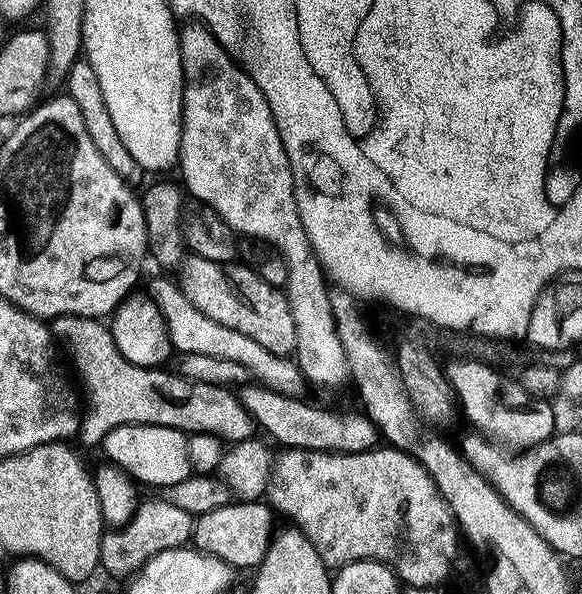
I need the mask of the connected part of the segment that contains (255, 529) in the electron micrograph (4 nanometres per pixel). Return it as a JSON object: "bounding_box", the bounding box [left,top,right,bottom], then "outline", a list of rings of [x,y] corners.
{"bounding_box":[192,500,275,570],"outline":[[[264,500],[238,501],[217,507],[215,511],[200,514],[193,522],[192,544],[202,553],[223,559],[223,563],[232,565],[234,570],[256,570],[267,555],[273,541],[275,513]]]}

